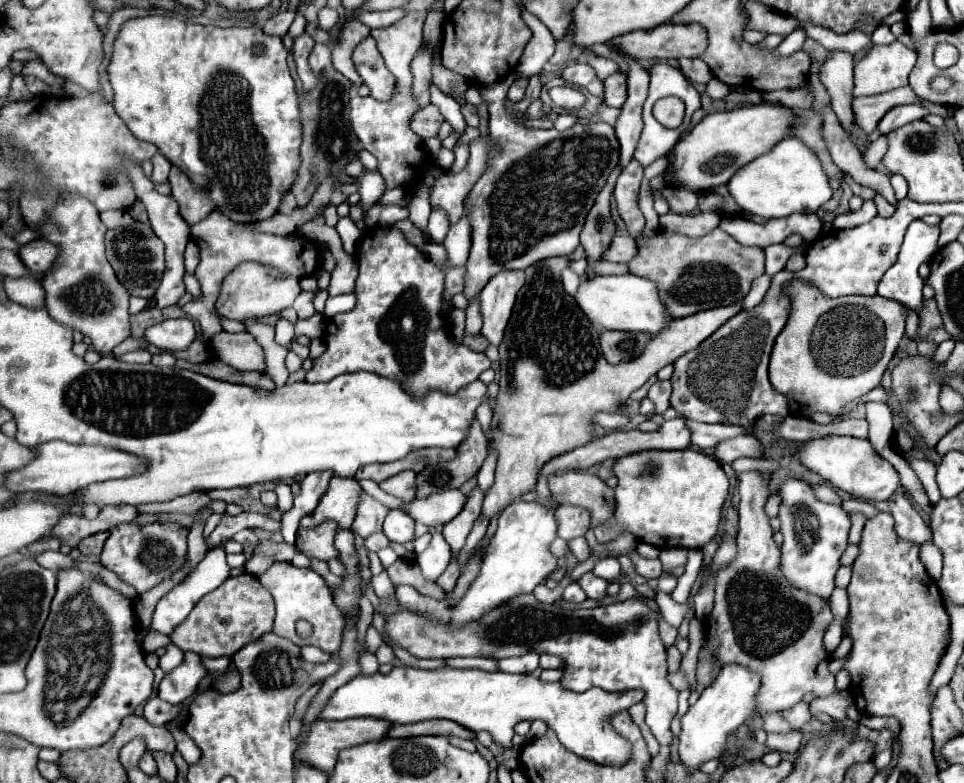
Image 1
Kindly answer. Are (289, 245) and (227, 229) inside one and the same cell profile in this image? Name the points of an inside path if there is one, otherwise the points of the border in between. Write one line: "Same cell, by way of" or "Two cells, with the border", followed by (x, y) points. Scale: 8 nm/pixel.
Same cell, by way of (257, 249)

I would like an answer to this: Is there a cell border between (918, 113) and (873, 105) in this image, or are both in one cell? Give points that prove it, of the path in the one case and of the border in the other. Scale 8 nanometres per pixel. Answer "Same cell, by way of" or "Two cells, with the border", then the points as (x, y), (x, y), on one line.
Two cells, with the border (876, 128), (879, 120), (891, 108), (901, 104), (916, 103)

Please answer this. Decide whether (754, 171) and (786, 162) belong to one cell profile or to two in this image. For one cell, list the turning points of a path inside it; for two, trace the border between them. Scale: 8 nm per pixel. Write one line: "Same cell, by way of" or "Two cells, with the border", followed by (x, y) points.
Same cell, by way of (773, 170)

